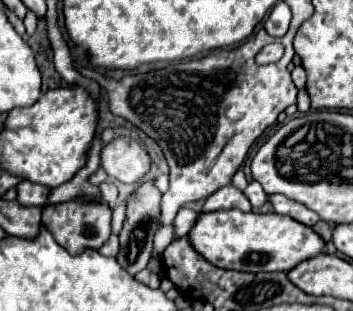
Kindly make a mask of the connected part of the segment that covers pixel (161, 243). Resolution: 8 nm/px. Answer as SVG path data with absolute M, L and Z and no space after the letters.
M162 226L162 228L154 234L154 252L152 252L152 256L154 256L156 260L162 260L162 252L164 252L166 246L172 242L172 236L174 236L172 226Z

